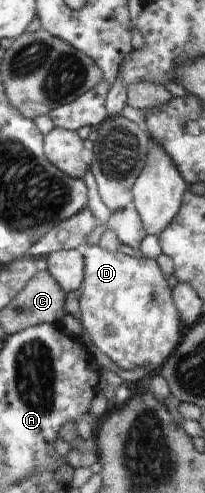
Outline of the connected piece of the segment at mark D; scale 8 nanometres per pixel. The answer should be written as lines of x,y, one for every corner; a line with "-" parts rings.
99,245
77,246
76,250
82,254
85,262
85,278
80,286
81,298
78,299
80,320
93,344
123,370
147,367
150,375
156,374
179,346
181,332
186,327
173,302
172,289
167,282
169,278
165,278
155,258
145,258
140,250
132,255
108,252

